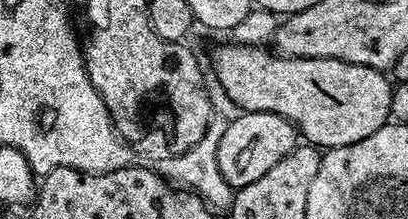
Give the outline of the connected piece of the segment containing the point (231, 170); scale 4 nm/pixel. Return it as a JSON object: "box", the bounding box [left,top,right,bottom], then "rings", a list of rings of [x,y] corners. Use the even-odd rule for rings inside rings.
{"box":[217,112,297,188],"rings":[[[243,112],[238,116],[240,118],[227,122],[221,144],[217,144],[217,168],[221,168],[221,176],[225,176],[232,188],[261,180],[261,176],[265,176],[273,164],[285,160],[285,156],[289,156],[289,152],[293,152],[297,145],[295,125],[273,112]]]}

